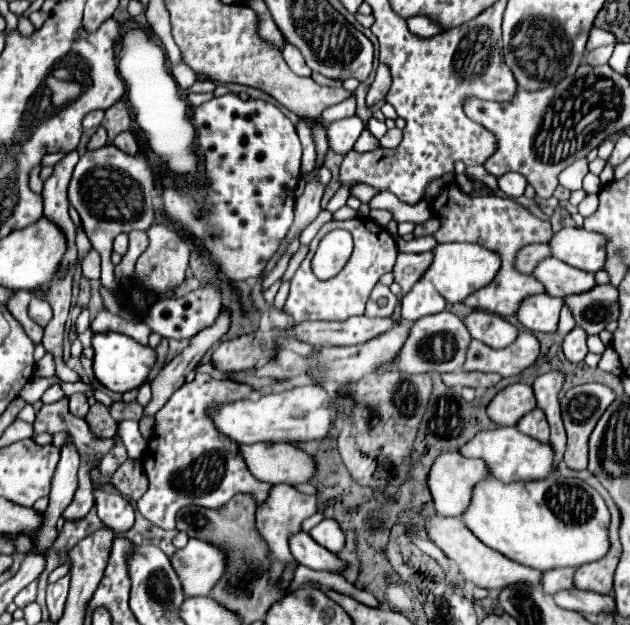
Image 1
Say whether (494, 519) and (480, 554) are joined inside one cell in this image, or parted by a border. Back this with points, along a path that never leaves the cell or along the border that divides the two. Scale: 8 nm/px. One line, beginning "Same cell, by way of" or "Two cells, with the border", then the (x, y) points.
Two cells, with the border (461, 517), (463, 522), (466, 523), (467, 528), (483, 544), (500, 552), (513, 562), (518, 562), (523, 566), (543, 572)

